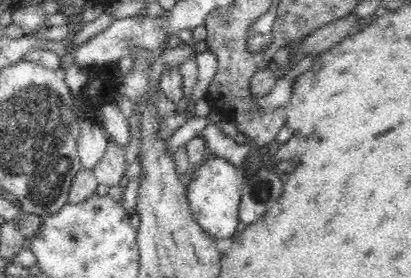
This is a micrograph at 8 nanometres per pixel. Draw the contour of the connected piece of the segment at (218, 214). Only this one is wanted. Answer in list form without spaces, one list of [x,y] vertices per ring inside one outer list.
[[[218,157],[206,159],[201,166],[195,167],[192,182],[186,186],[191,213],[195,222],[215,239],[232,239],[240,231],[238,213],[248,173],[246,169]]]

